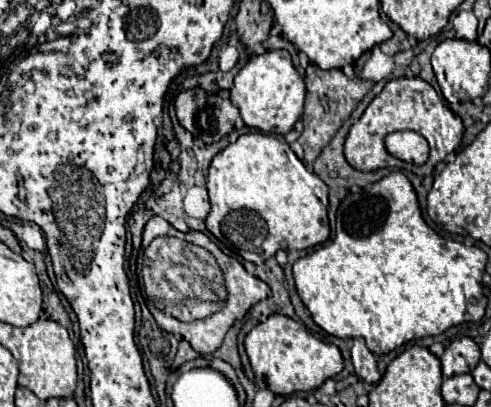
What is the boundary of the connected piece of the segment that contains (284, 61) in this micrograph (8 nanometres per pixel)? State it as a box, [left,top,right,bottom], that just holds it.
[230,49,304,135]

